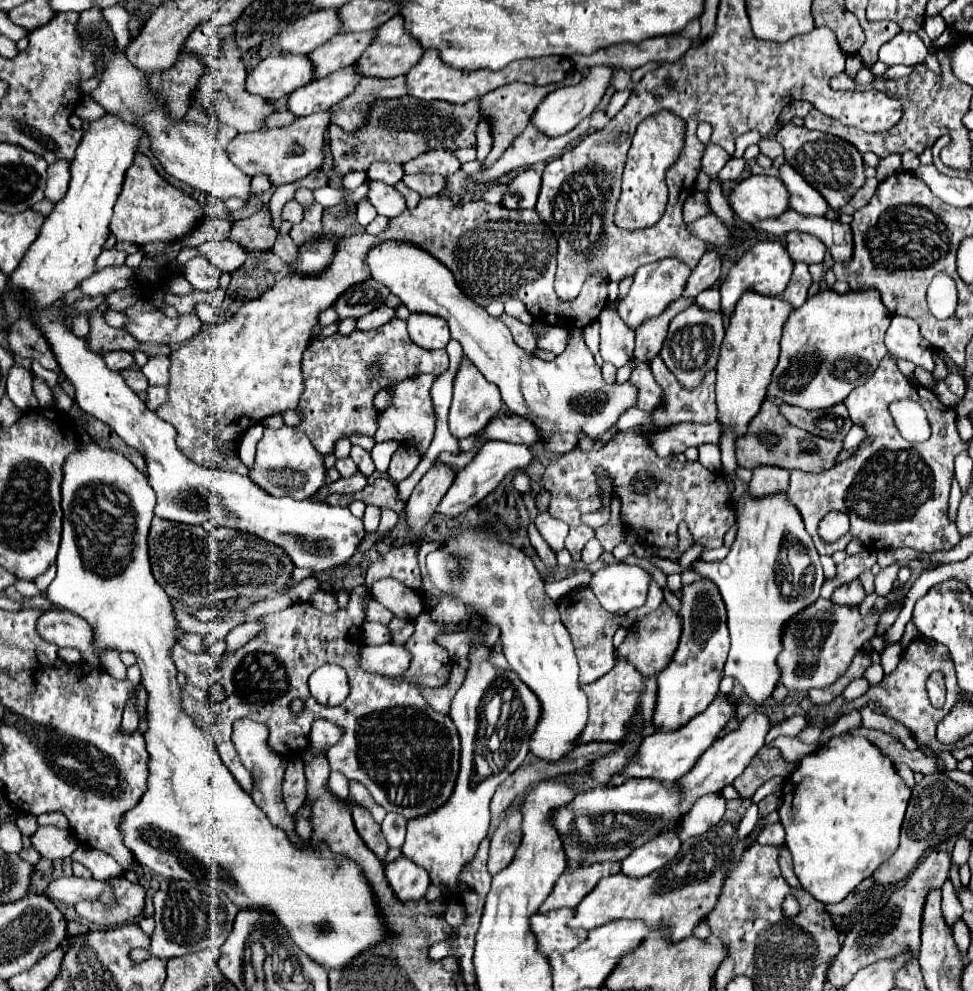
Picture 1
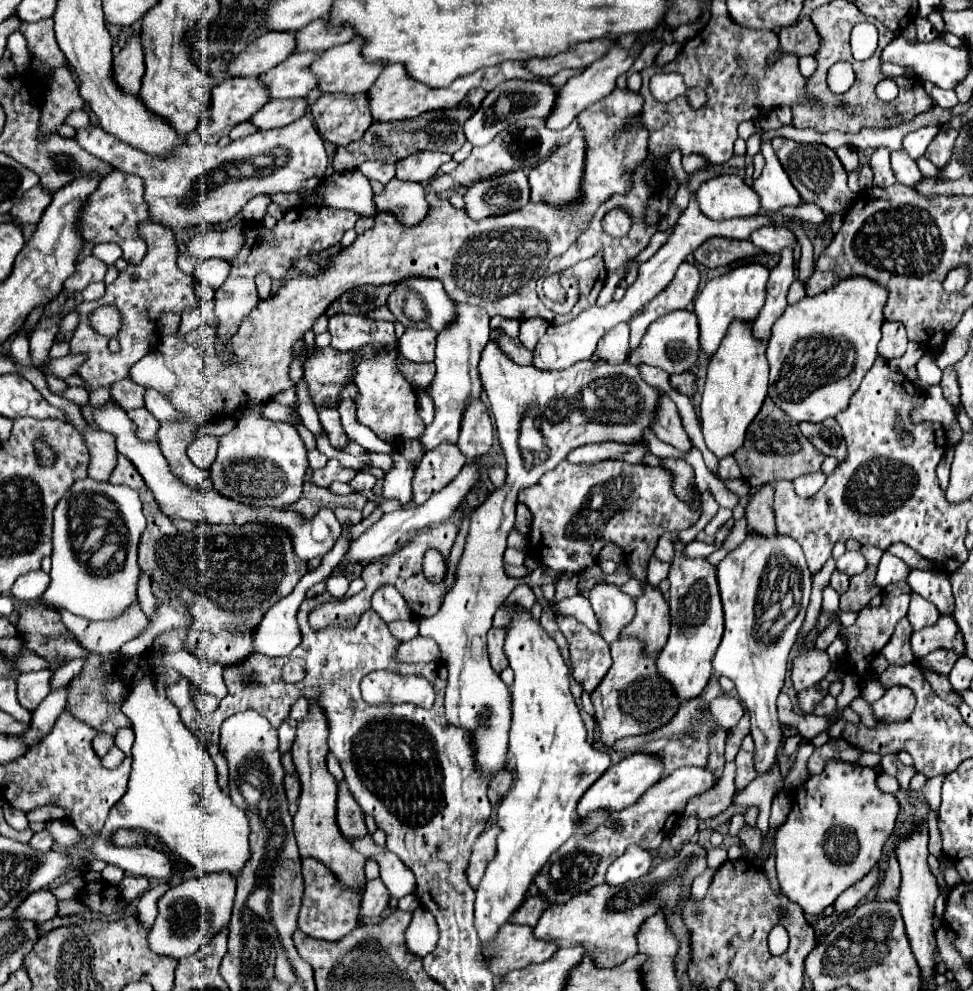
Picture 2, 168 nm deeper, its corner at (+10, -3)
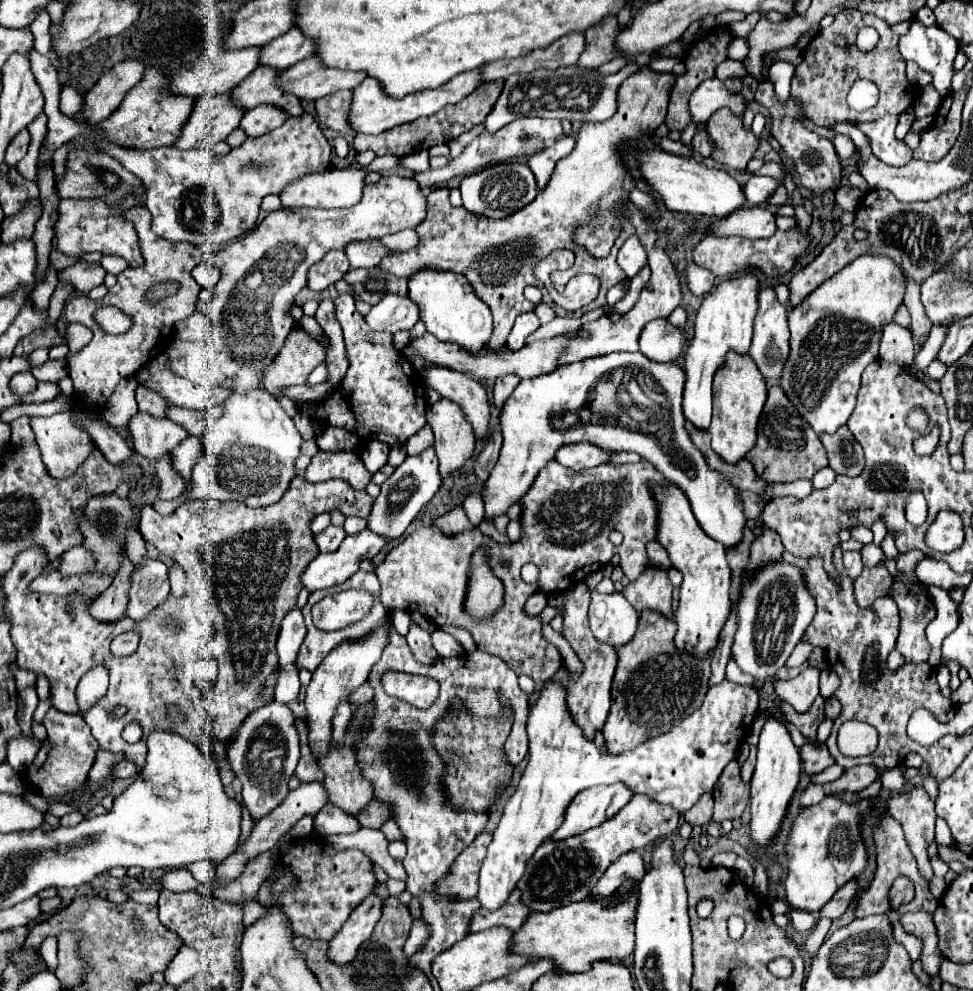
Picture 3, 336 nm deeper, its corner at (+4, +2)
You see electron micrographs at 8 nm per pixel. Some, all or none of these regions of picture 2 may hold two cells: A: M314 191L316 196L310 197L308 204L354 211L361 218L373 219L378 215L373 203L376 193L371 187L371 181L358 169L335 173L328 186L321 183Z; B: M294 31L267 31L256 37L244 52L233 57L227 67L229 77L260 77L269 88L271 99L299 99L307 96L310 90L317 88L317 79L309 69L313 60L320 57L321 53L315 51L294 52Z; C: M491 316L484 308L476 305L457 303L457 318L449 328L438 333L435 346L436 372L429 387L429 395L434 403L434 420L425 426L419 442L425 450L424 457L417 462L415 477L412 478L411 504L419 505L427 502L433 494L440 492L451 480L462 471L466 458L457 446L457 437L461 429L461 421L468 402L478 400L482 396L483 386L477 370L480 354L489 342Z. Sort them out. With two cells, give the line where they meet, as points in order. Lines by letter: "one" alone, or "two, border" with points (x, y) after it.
A: one
B: two, border (293, 51), (281, 62), (258, 76)
C: two, border (456, 443), (444, 441), (436, 447), (425, 451)

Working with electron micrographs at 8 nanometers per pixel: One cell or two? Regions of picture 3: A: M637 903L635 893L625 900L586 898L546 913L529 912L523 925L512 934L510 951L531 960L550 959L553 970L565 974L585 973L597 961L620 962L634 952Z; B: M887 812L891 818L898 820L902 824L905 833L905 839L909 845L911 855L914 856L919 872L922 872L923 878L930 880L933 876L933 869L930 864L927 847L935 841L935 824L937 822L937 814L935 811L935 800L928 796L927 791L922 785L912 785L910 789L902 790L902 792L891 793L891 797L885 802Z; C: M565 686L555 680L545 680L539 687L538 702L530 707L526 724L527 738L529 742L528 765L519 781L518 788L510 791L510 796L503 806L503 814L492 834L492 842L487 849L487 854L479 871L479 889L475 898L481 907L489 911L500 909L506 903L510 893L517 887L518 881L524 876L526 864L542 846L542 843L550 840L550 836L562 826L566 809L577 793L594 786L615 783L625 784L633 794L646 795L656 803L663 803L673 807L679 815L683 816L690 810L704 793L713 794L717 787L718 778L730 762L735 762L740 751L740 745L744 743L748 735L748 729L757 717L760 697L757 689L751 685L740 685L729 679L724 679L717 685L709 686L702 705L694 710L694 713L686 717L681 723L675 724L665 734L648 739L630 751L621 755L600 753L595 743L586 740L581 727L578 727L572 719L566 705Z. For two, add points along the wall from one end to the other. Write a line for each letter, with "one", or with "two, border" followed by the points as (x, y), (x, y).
A: one
B: one
C: one

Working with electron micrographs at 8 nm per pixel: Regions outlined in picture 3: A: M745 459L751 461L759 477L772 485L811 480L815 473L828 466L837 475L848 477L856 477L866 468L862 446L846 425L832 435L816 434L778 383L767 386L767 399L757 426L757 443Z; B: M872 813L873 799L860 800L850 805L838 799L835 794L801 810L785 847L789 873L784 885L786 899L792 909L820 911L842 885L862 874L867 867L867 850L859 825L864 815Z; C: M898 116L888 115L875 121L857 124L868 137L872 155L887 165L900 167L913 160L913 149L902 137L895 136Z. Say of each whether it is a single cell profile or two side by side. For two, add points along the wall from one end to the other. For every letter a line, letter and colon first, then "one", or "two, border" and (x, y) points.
A: two, border (819, 434), (819, 440), (825, 449), (829, 465)
B: one
C: one

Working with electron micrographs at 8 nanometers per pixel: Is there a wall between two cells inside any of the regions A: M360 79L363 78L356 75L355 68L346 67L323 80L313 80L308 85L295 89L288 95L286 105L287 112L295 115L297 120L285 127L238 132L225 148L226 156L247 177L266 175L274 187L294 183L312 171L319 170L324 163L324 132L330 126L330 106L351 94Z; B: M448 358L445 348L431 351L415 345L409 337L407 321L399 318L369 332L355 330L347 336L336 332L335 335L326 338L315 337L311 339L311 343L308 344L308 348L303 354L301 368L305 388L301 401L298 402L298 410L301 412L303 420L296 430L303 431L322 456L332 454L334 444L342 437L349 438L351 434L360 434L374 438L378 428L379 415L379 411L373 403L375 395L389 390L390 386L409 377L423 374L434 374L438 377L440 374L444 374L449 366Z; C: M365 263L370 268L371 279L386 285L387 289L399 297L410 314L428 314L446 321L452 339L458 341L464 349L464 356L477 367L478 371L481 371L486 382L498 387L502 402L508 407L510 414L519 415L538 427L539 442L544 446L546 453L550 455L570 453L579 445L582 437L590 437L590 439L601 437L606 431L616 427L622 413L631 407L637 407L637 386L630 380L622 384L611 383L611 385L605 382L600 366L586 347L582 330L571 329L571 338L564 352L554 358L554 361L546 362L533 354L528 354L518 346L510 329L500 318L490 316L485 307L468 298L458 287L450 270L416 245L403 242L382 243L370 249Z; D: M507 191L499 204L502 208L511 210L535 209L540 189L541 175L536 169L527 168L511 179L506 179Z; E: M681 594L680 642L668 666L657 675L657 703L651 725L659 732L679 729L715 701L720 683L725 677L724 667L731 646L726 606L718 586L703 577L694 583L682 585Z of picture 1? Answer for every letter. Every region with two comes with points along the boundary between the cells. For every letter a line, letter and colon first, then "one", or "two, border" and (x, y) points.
A: two, border (328, 110), (312, 113), (297, 118)
B: one
C: one
D: one
E: one

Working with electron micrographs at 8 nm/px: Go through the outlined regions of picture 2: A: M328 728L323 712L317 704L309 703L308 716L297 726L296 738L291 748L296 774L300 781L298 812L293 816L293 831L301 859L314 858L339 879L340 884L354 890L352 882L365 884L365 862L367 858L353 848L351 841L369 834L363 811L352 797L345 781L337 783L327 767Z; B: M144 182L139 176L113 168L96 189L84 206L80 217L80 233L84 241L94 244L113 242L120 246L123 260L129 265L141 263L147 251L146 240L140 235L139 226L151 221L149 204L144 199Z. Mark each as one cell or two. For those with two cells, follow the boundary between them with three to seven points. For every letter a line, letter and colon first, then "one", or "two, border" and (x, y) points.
A: two, border (337, 783), (335, 820), (337, 827), (350, 841)
B: one

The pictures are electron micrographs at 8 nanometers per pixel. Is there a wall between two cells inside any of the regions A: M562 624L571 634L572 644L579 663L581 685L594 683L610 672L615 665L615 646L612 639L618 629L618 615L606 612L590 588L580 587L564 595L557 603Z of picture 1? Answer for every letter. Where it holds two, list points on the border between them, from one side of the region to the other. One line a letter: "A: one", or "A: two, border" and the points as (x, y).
A: one

